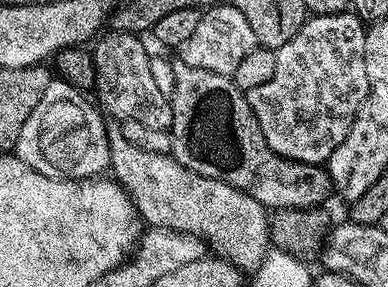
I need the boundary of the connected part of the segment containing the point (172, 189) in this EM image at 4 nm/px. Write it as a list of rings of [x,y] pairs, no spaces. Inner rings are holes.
[[[112,123],[107,128],[111,176],[128,192],[145,226],[201,237],[215,256],[242,271],[260,268],[270,248],[270,213],[258,199],[250,199],[250,195],[230,187],[230,183],[203,177],[182,167],[182,163],[167,153],[142,151],[142,147],[126,143],[119,124]]]

